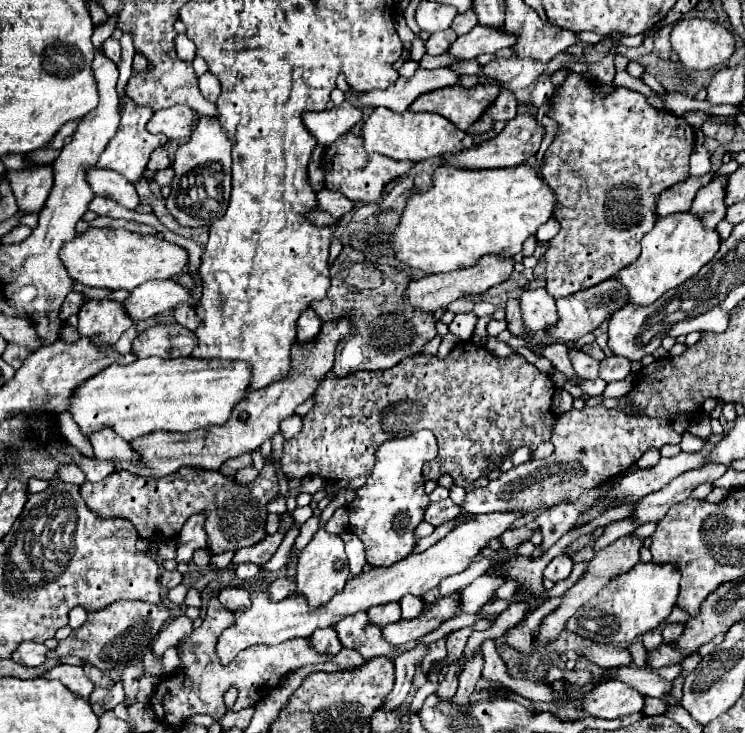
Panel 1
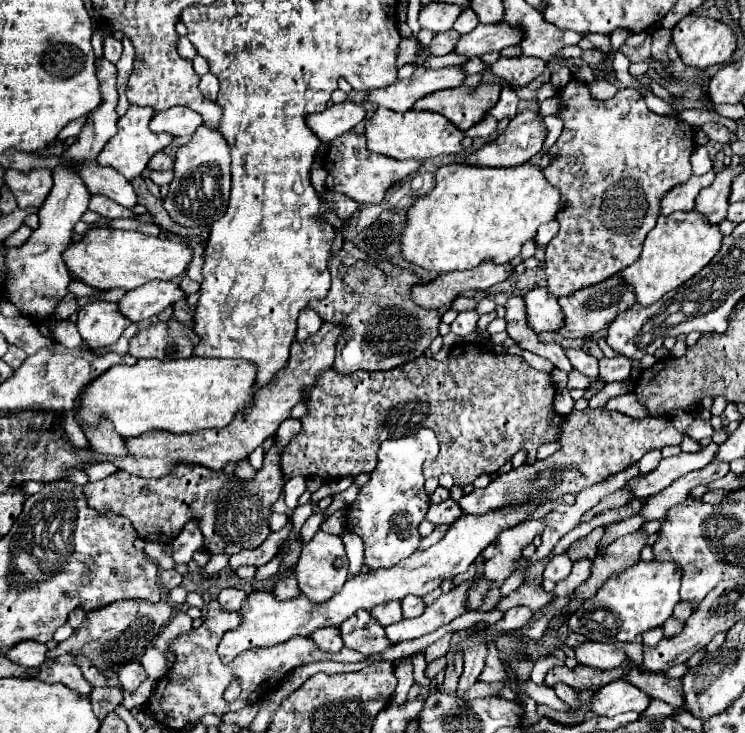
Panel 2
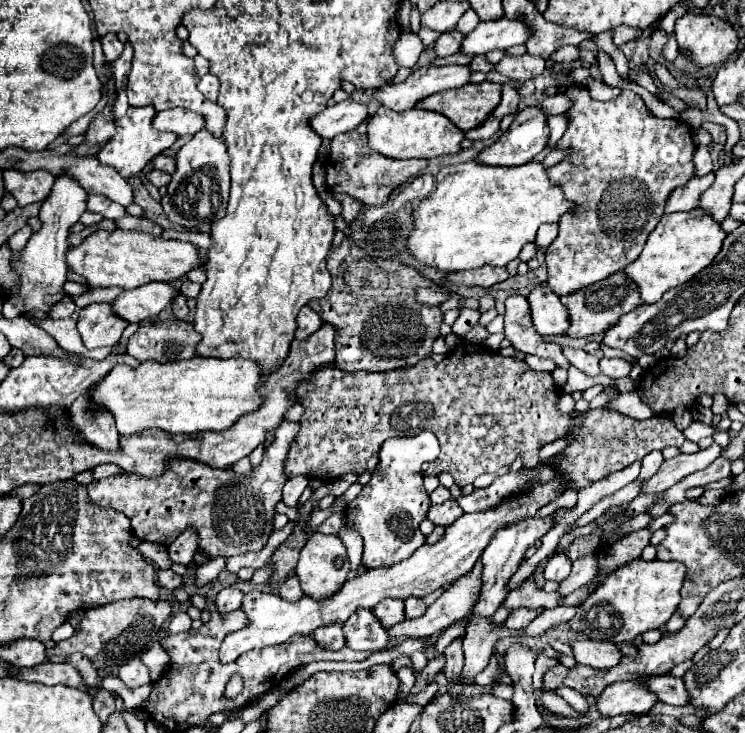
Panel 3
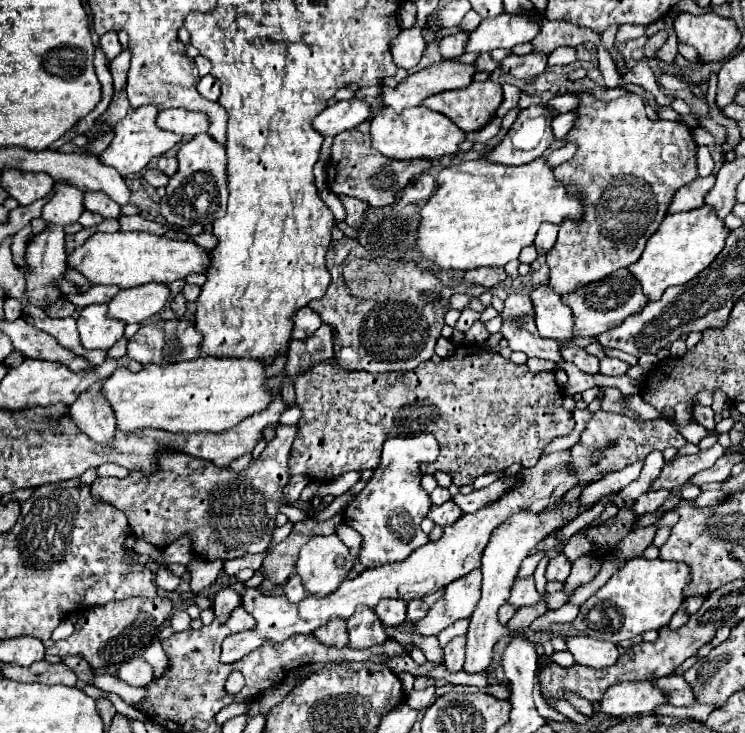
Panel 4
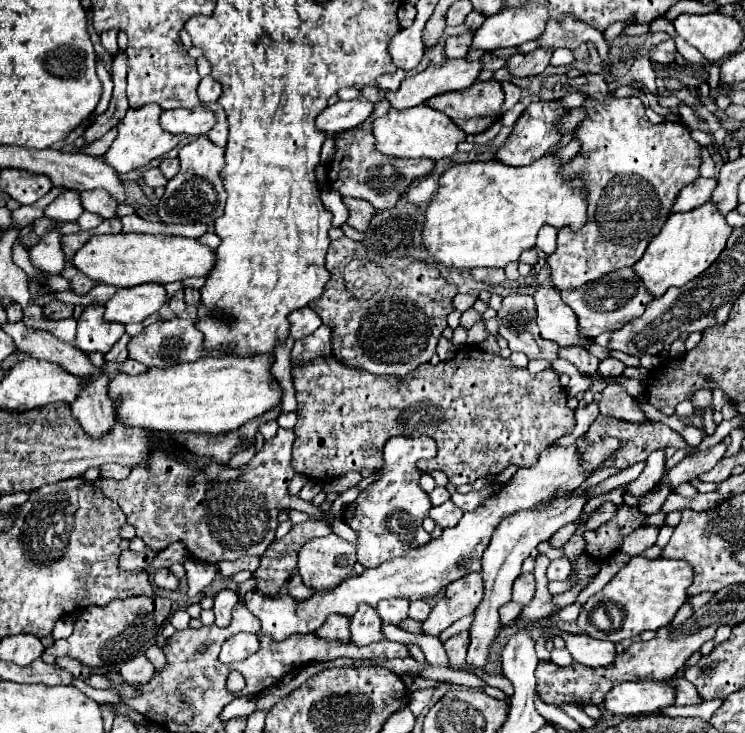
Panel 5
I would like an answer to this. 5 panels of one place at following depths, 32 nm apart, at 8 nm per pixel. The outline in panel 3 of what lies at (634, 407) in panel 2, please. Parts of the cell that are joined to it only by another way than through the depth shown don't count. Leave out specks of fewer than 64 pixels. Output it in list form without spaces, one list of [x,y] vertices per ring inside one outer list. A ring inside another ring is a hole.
[[[637,392],[621,393],[616,400],[610,403],[610,409],[636,420],[645,420],[655,416],[649,405],[641,401]]]

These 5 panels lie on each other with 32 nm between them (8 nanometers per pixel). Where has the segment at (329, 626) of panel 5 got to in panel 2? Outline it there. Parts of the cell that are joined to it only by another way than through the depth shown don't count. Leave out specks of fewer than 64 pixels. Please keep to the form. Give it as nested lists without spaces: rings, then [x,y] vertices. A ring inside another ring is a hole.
[[[330,626],[330,628],[318,628],[316,632],[312,632],[312,640],[316,642],[316,646],[320,650],[326,652],[338,652],[342,650],[344,642],[340,640],[340,630],[338,626]]]

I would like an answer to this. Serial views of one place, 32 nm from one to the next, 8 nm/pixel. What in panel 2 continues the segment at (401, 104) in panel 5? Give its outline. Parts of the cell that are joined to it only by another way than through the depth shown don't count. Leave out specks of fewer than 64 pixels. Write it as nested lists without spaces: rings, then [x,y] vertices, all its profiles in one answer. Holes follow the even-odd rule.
[[[448,66],[448,68],[416,68],[408,80],[398,80],[388,88],[372,90],[368,102],[376,106],[390,108],[394,112],[406,112],[412,108],[416,100],[428,96],[438,90],[462,86],[466,72],[462,66]]]

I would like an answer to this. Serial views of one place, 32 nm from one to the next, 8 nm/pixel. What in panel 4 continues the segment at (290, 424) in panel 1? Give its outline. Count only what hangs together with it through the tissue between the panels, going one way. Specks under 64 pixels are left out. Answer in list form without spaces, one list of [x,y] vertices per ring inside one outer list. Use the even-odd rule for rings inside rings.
[[[278,426],[276,436],[244,472],[216,468],[214,464],[208,464],[208,460],[174,456],[168,452],[168,456],[160,456],[160,472],[156,472],[156,476],[130,472],[122,479],[96,478],[90,486],[92,496],[122,510],[128,524],[134,528],[134,536],[156,548],[164,548],[180,536],[188,536],[192,552],[208,562],[260,554],[272,540],[278,508],[288,504],[284,486],[292,476],[288,472],[288,458],[294,438],[296,426]]]

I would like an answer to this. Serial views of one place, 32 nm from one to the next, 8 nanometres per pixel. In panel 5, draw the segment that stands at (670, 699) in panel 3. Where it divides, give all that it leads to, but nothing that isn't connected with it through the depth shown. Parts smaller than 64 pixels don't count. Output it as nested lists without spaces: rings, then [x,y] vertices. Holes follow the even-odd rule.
[[[672,678],[670,680],[674,686],[676,686],[676,706],[692,706],[692,704],[700,704],[704,700],[700,700],[698,692],[696,692],[696,686],[690,684],[688,680],[684,678]]]

